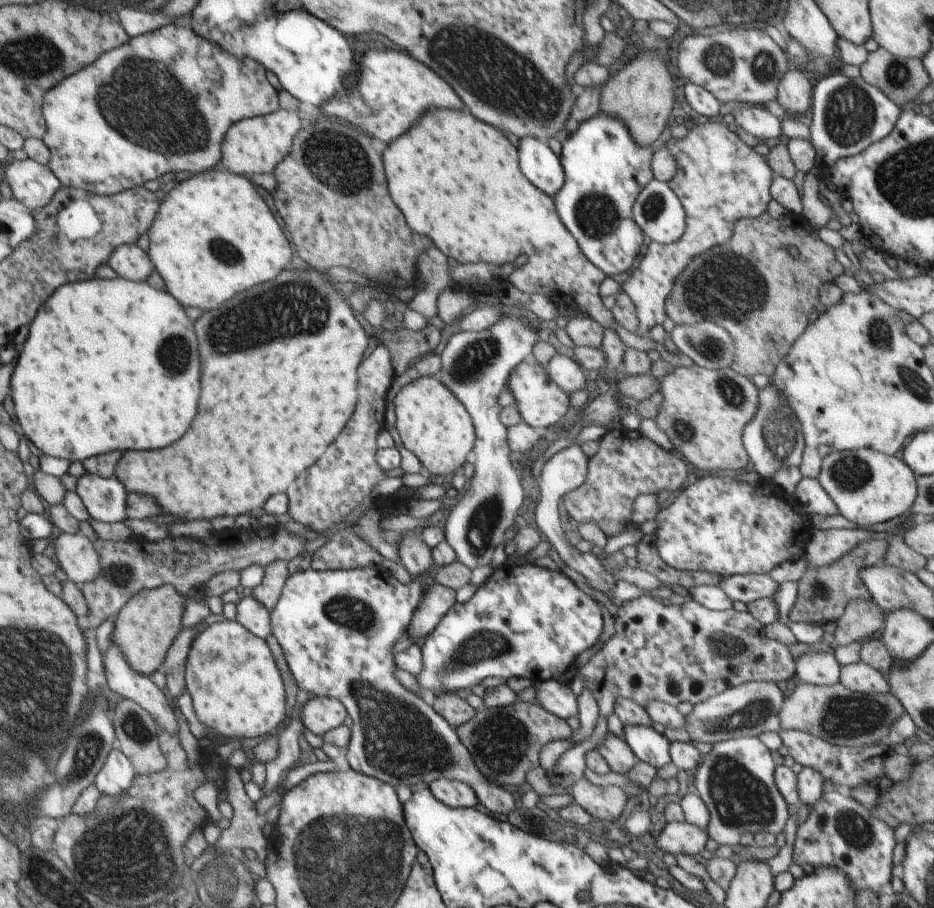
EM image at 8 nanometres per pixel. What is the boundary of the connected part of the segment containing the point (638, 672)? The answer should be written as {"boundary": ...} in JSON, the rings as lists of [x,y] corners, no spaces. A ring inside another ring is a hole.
{"boundary":[[[644,594],[639,598],[626,600],[616,610],[615,628],[615,636],[590,660],[586,660],[586,664],[577,666],[577,675],[582,678],[584,687],[587,687],[593,693],[593,698],[599,702],[598,721],[591,738],[584,743],[578,743],[563,754],[554,770],[549,772],[553,783],[563,788],[572,787],[584,778],[586,752],[600,749],[605,744],[609,736],[606,721],[615,712],[613,700],[619,695],[625,695],[642,707],[657,699],[674,707],[682,701],[696,705],[711,696],[726,692],[729,687],[747,681],[781,682],[795,675],[795,661],[790,655],[789,647],[767,638],[765,626],[749,612],[736,612],[732,608],[728,611],[709,610],[693,599],[687,599],[681,606],[676,606]]]}

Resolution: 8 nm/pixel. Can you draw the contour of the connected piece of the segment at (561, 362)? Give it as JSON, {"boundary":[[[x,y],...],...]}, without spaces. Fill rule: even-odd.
{"boundary":[[[556,354],[548,364],[548,377],[566,394],[580,392],[585,388],[586,376],[582,368],[562,354]]]}

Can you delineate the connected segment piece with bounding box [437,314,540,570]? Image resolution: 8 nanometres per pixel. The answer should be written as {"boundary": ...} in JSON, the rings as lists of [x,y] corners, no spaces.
{"boundary":[[[506,316],[497,323],[481,332],[459,332],[450,336],[446,348],[440,358],[440,371],[437,374],[439,382],[442,382],[466,408],[473,421],[476,441],[472,450],[471,461],[474,464],[474,477],[471,478],[470,488],[459,503],[455,504],[448,521],[446,522],[445,540],[455,551],[456,560],[464,564],[468,569],[488,565],[494,554],[494,550],[502,540],[504,533],[516,526],[518,510],[526,501],[529,489],[523,485],[520,469],[515,465],[516,458],[511,452],[507,440],[507,428],[501,422],[499,397],[507,386],[509,377],[523,361],[531,359],[532,347],[540,340],[538,331],[520,318]]]}

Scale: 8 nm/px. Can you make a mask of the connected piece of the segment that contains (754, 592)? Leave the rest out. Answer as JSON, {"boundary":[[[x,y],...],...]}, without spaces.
{"boundary":[[[755,573],[723,578],[718,587],[726,592],[733,602],[740,601],[748,604],[765,597],[774,597],[779,585],[768,573],[766,575]]]}

